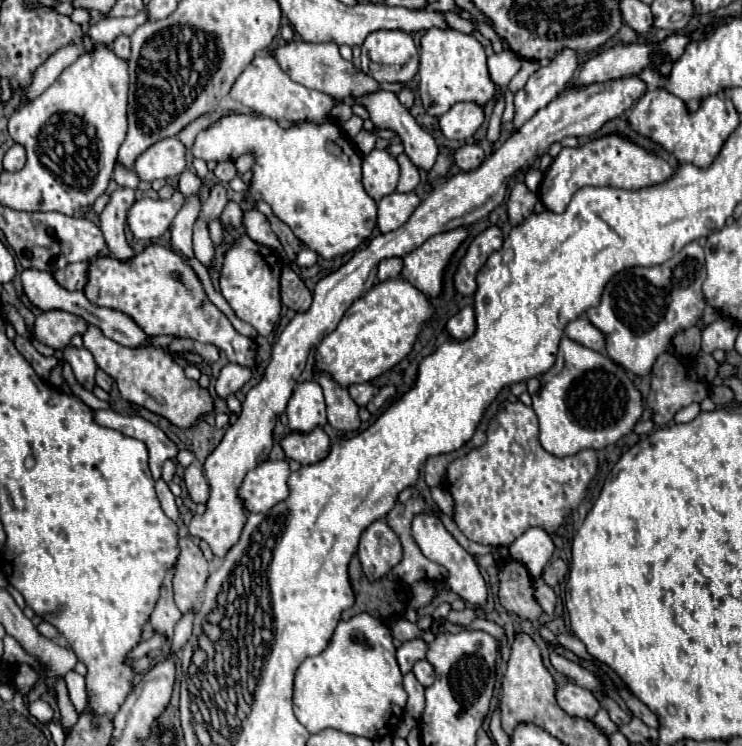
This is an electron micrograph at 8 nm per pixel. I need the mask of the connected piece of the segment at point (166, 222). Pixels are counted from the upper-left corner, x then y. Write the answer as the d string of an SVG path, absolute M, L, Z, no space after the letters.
M179 191L173 193L171 199L141 199L135 201L135 205L129 209L127 219L133 235L137 239L157 239L171 227L171 221L175 219L177 211L183 205L183 195Z

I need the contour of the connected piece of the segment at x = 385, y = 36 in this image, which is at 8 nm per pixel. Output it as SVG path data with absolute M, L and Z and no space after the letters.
M373 31L361 45L361 71L379 83L409 83L419 71L419 51L405 31Z

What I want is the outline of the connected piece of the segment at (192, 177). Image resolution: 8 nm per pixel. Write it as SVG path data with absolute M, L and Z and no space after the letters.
M185 171L185 173L181 175L181 179L179 179L179 191L181 191L185 197L189 197L189 195L193 195L193 193L199 193L201 187L203 187L201 177L197 177L197 175L191 173L191 171Z

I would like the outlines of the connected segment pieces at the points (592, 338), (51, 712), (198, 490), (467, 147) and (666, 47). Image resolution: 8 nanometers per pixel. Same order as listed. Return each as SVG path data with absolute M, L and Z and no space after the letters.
M579 317L579 319L571 321L565 327L565 335L593 351L605 353L605 335L587 317Z
M43 699L31 701L31 703L29 703L29 711L31 711L33 717L37 717L43 725L49 723L49 721L53 721L53 717L55 717L55 709L53 709L47 701L43 701Z
M191 463L185 469L183 481L185 481L187 491L189 491L189 495L191 495L191 499L195 503L205 503L209 499L209 483L207 483L207 479L203 475L203 469L197 463Z
M465 143L459 149L455 149L453 157L455 157L455 165L461 171L471 171L471 169L477 169L483 163L485 153L477 143Z
M671 35L671 37L665 39L663 43L659 43L657 47L659 47L663 53L667 53L671 59L677 59L677 57L683 53L683 49L685 49L687 43L689 43L689 35Z

